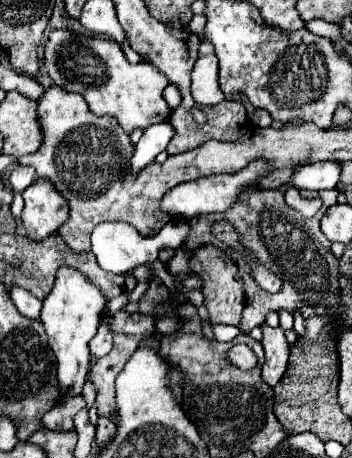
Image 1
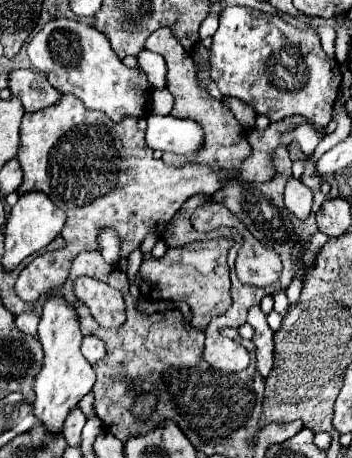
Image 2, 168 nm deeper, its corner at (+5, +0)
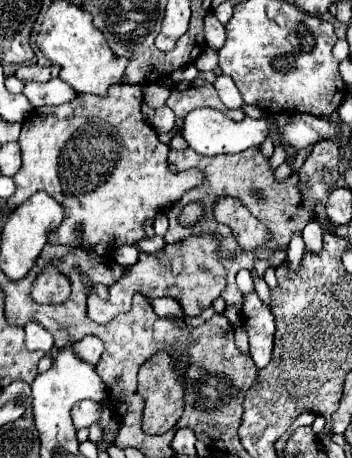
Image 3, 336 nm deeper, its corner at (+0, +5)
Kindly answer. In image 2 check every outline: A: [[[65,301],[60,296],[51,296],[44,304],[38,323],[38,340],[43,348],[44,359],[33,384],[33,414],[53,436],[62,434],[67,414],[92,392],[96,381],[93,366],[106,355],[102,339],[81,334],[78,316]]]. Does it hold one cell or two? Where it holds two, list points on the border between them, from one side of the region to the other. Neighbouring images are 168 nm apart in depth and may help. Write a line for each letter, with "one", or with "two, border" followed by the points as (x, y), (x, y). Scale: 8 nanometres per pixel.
A: two, border (84, 336), (79, 345), (80, 353), (92, 366)

